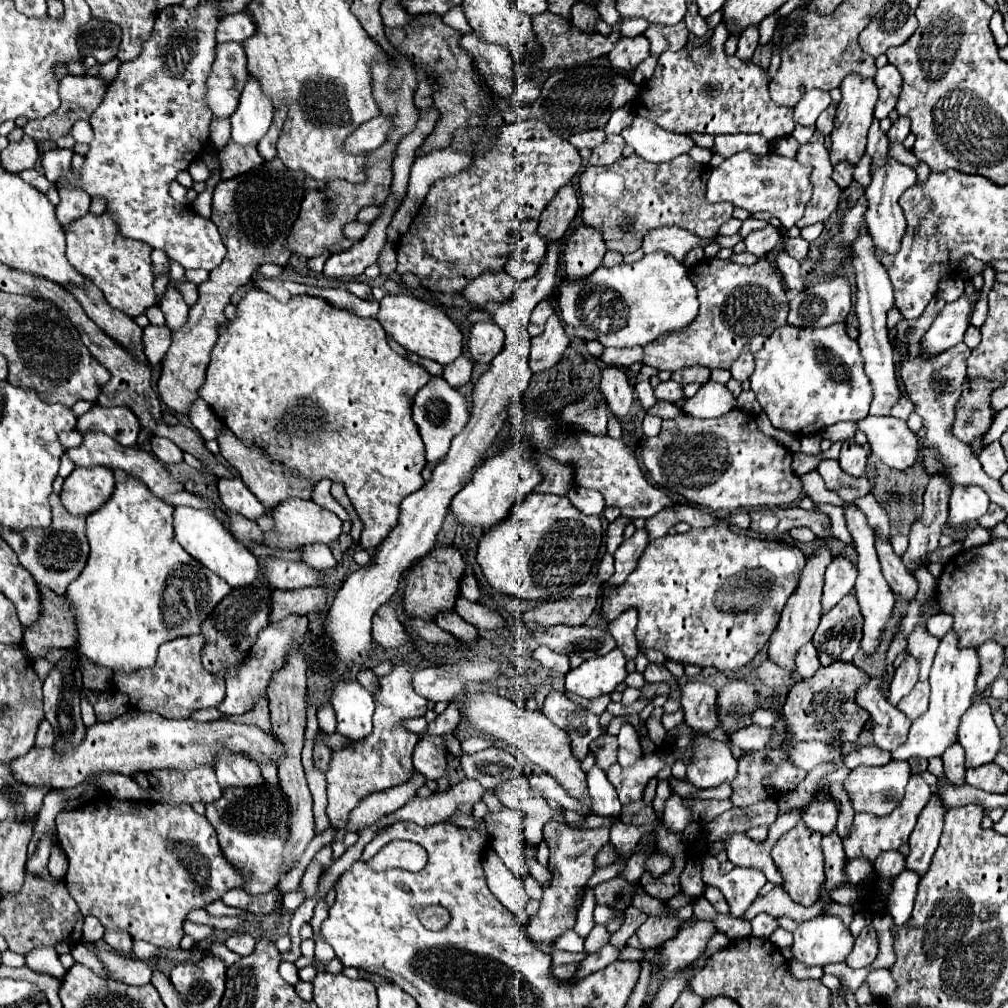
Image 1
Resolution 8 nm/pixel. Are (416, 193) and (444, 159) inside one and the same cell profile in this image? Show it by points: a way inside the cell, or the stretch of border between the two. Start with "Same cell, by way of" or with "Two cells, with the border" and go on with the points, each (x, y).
Same cell, by way of (423, 173)

